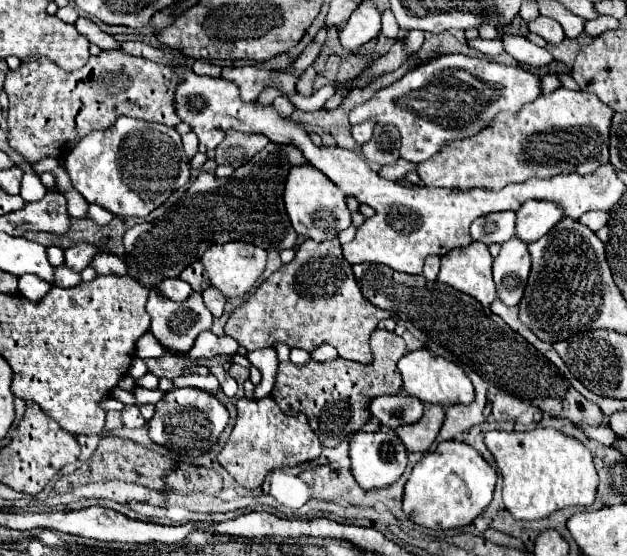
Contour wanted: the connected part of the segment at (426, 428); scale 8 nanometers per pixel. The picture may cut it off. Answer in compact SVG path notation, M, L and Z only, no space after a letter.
M430 405L420 421L416 421L412 425L402 425L396 429L396 433L408 451L422 451L424 453L434 443L444 419L446 419L444 407Z

